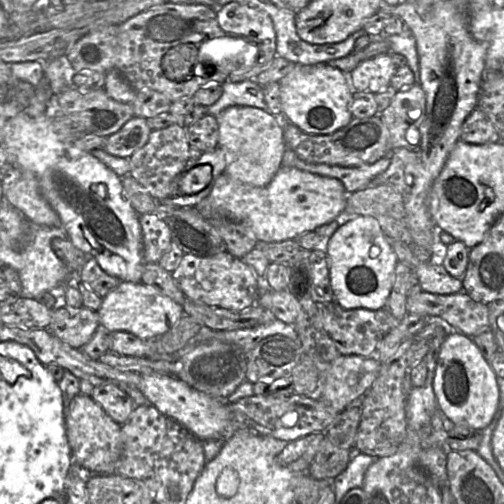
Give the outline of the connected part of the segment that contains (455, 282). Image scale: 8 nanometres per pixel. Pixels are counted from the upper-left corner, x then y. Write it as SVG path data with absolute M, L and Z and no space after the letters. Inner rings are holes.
M429 261L420 262L416 266L420 285L423 291L436 294L454 294L463 291L460 278L451 276L443 265Z

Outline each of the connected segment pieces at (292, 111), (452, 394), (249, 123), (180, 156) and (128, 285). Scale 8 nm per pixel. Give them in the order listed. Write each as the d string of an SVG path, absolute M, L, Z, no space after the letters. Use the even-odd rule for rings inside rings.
M327 63L295 64L279 82L282 114L289 122L308 134L326 135L346 126L353 118L351 90L344 73Z
M460 331L451 332L442 343L433 389L438 409L455 425L467 425L476 430L483 430L490 424L497 411L500 397L497 376L472 337Z
M231 106L215 117L218 122L218 144L227 156L226 173L247 185L266 186L282 166L286 150L279 117L251 106Z
M173 124L161 130L154 130L151 132L148 142L129 157L129 175L159 202L169 196L183 195L179 191L179 182L182 176L177 175L187 164L189 149L186 128L181 124Z
M121 282L102 299L101 307L97 313L100 318L100 327L104 331L125 331L144 340L157 339L166 334L184 315L182 305L158 289L141 282Z

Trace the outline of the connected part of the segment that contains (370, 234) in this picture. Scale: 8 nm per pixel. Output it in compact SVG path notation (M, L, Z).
M358 215L340 226L326 240L327 264L334 301L345 309L377 310L387 305L398 262L381 226L371 216Z

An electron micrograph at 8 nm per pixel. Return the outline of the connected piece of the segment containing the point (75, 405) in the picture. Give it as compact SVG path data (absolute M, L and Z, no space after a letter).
M79 393L70 402L65 420L66 436L74 463L91 474L113 474L122 454L121 425L111 419L91 396Z

